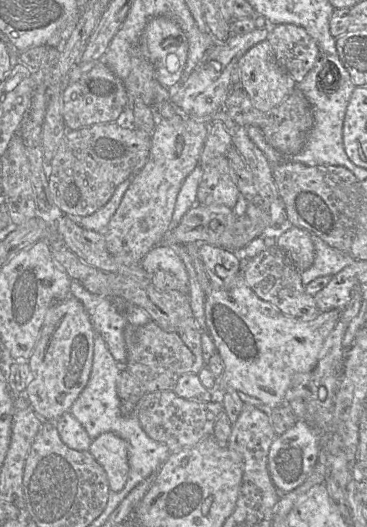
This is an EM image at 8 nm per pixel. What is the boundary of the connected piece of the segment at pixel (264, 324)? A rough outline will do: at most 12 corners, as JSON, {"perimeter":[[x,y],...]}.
{"perimeter":[[246,283],[205,296],[218,391],[268,409],[316,367],[341,311],[286,315]]}

